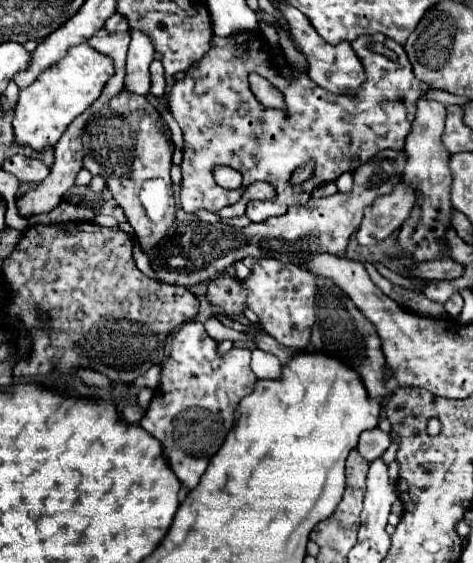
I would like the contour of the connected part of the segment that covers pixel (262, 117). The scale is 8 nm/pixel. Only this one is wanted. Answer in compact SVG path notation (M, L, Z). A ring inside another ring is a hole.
M240 33L236 37L214 37L210 51L188 71L188 75L182 81L176 81L168 107L178 121L182 133L184 133L184 149L182 149L182 187L180 187L180 205L186 213L196 213L200 209L218 213L226 205L234 205L240 201L242 193L246 191L248 185L256 181L266 181L274 185L276 197L266 199L266 201L250 201L248 203L248 217L250 221L266 221L270 217L278 217L286 213L286 207L290 205L308 205L310 193L328 183L336 181L342 173L354 171L360 167L364 161L372 159L378 151L384 149L394 149L400 151L404 149L404 139L410 133L410 125L414 121L416 113L416 101L430 89L426 83L418 81L412 73L410 61L402 49L402 45L396 45L396 41L388 41L384 35L363 35L352 43L352 49L360 57L364 69L366 69L366 81L362 89L356 95L334 95L328 93L326 89L318 87L308 75L296 75L294 81L286 81L276 65L274 65L274 55L270 49L258 39L254 33ZM370 43L380 43L386 47L386 53L374 53L370 51ZM258 73L266 77L276 89L284 93L286 99L286 113L278 109L267 108L250 91L248 85L248 75ZM314 161L316 169L310 181L302 185L288 185L290 175L304 163ZM216 165L228 165L236 171L242 173L244 181L240 189L228 191L216 185L214 181L214 167Z

